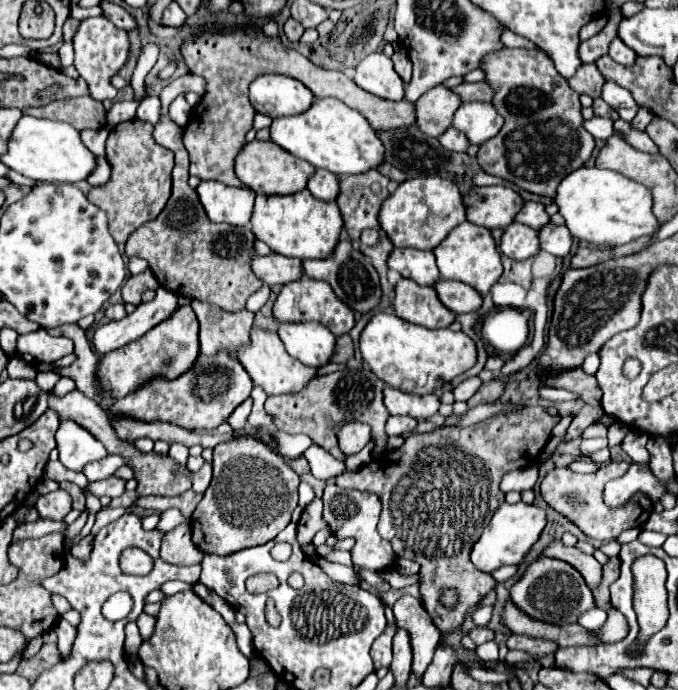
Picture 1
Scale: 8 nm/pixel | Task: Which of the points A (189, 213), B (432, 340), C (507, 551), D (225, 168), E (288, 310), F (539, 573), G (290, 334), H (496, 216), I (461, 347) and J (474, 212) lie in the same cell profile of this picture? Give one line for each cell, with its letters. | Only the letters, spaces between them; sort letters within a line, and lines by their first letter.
A
B I
C
D
E
F
G
H J

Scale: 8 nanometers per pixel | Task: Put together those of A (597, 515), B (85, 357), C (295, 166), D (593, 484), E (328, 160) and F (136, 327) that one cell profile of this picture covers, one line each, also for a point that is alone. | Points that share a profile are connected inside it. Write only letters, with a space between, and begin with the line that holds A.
A D
B
C
E
F

